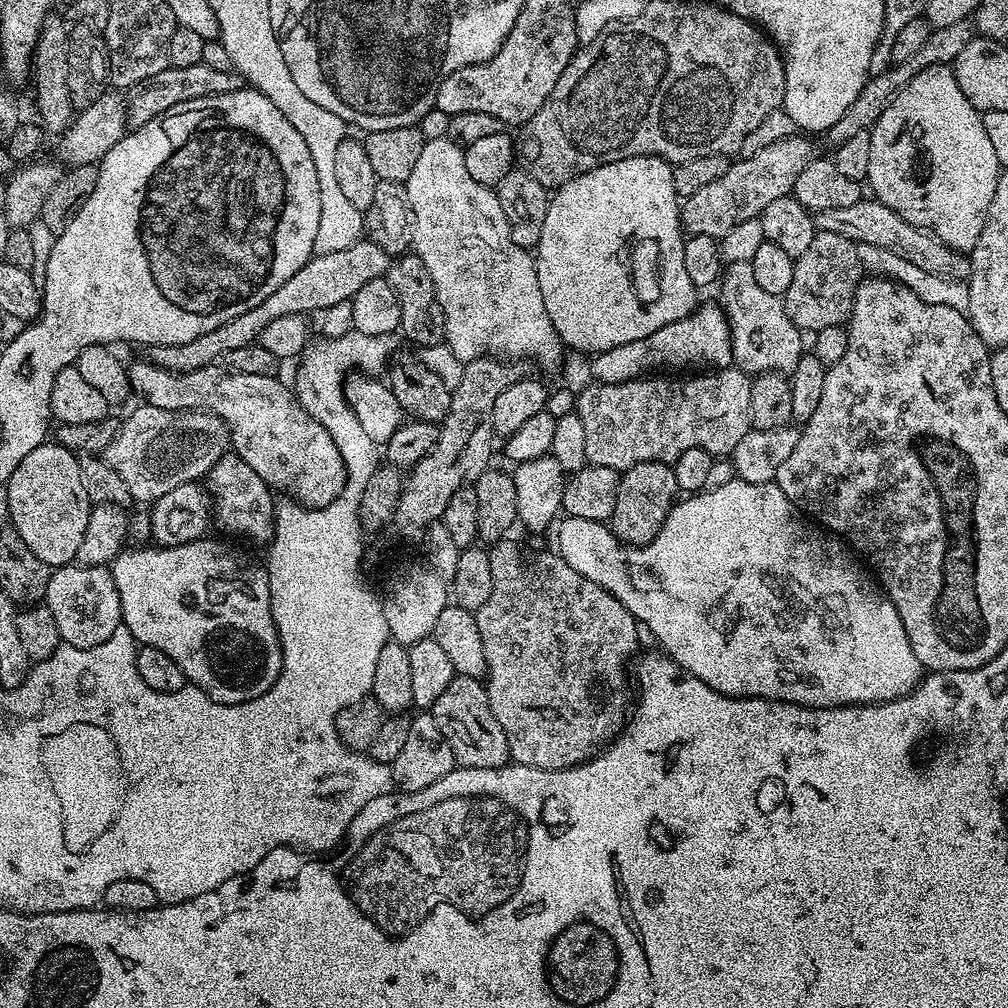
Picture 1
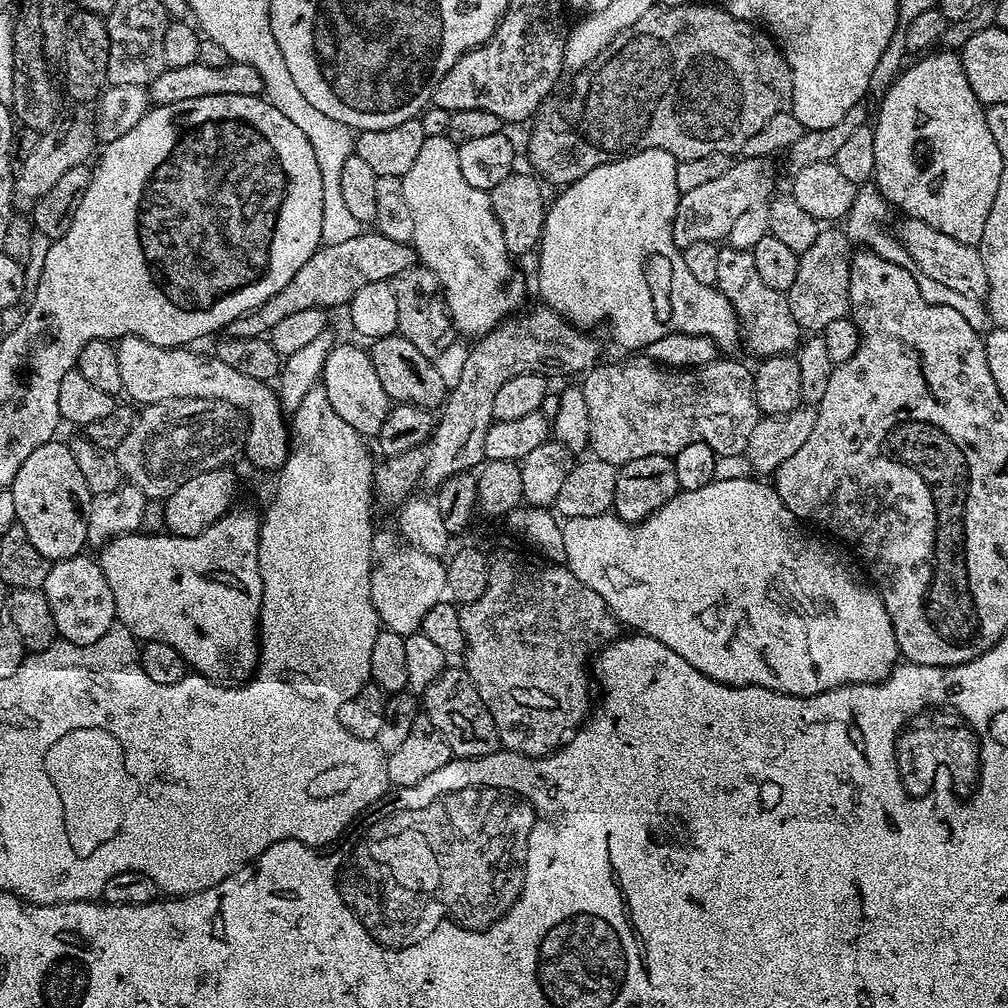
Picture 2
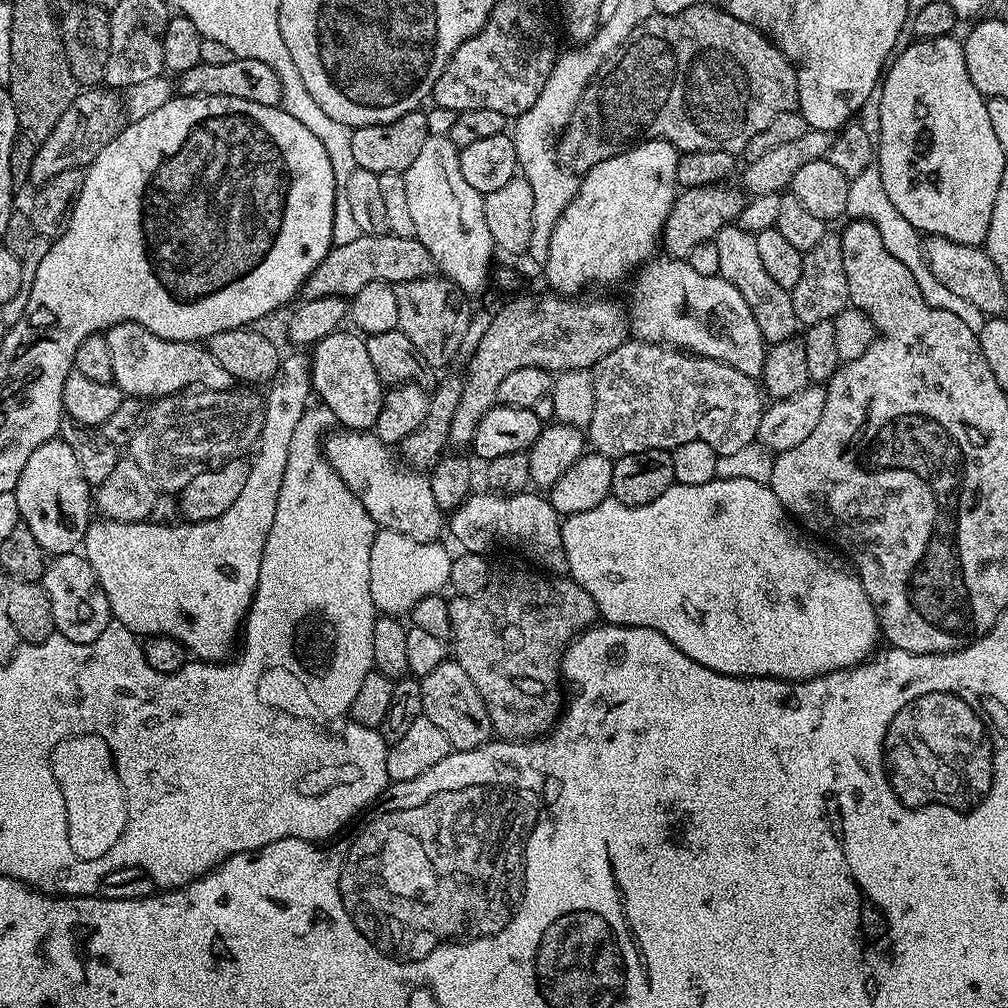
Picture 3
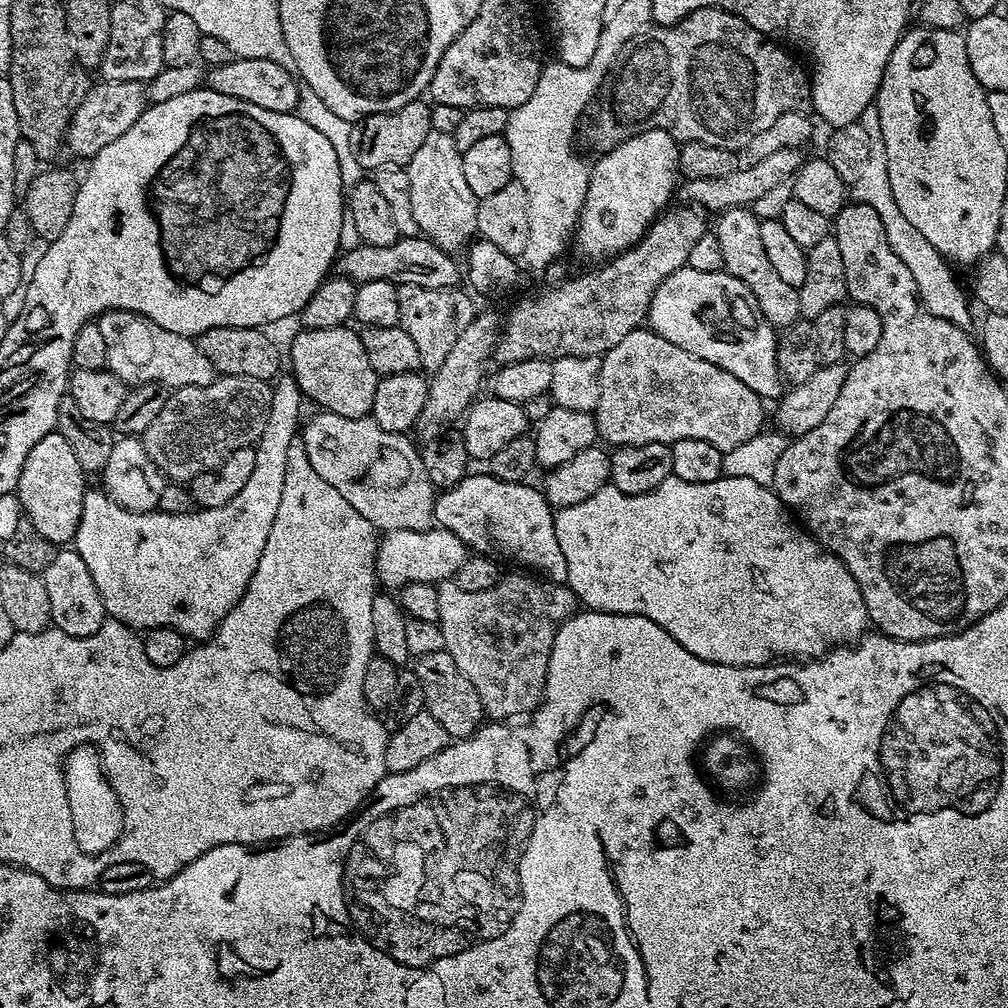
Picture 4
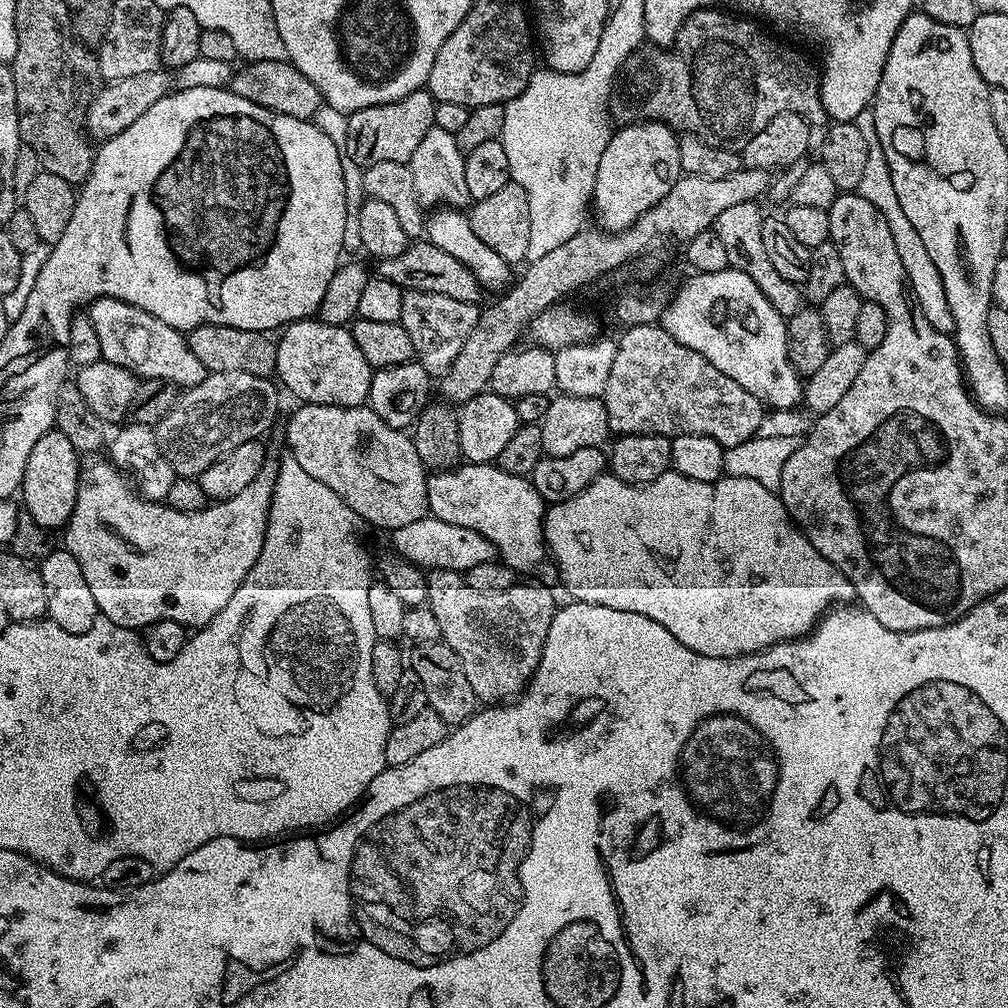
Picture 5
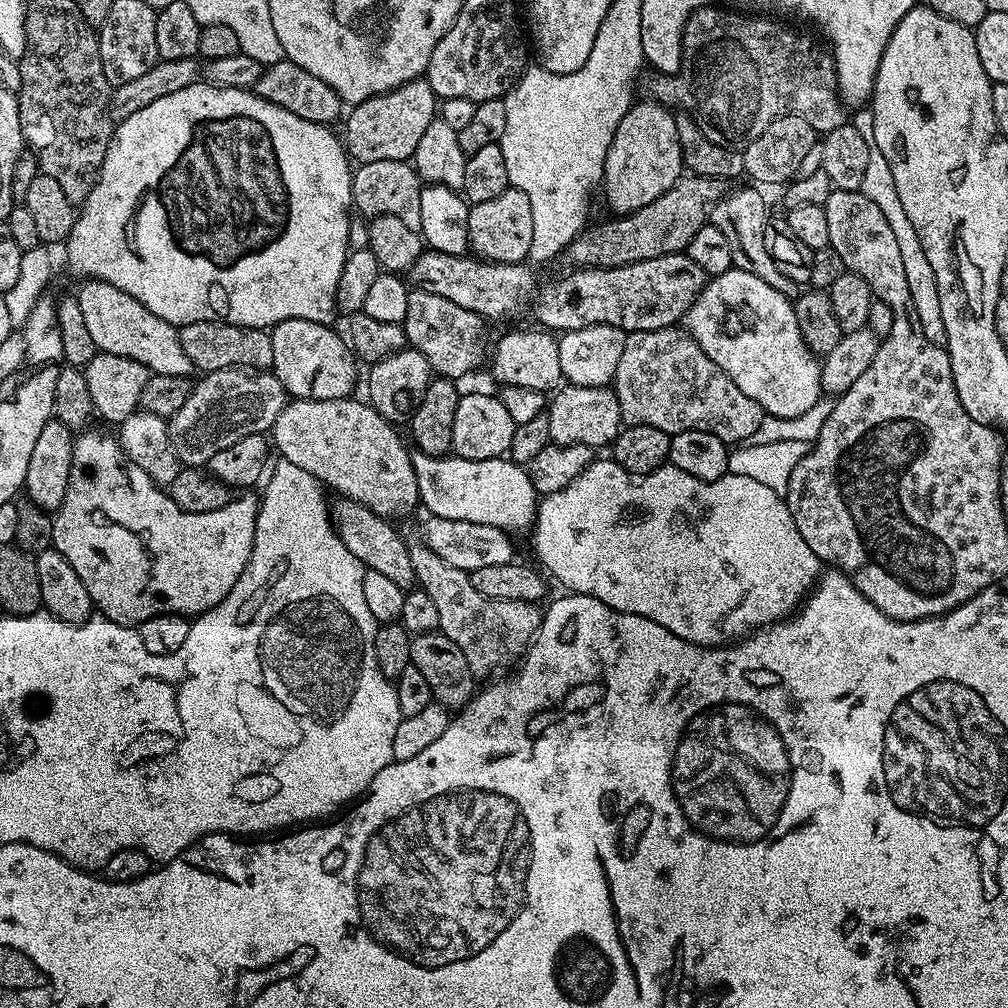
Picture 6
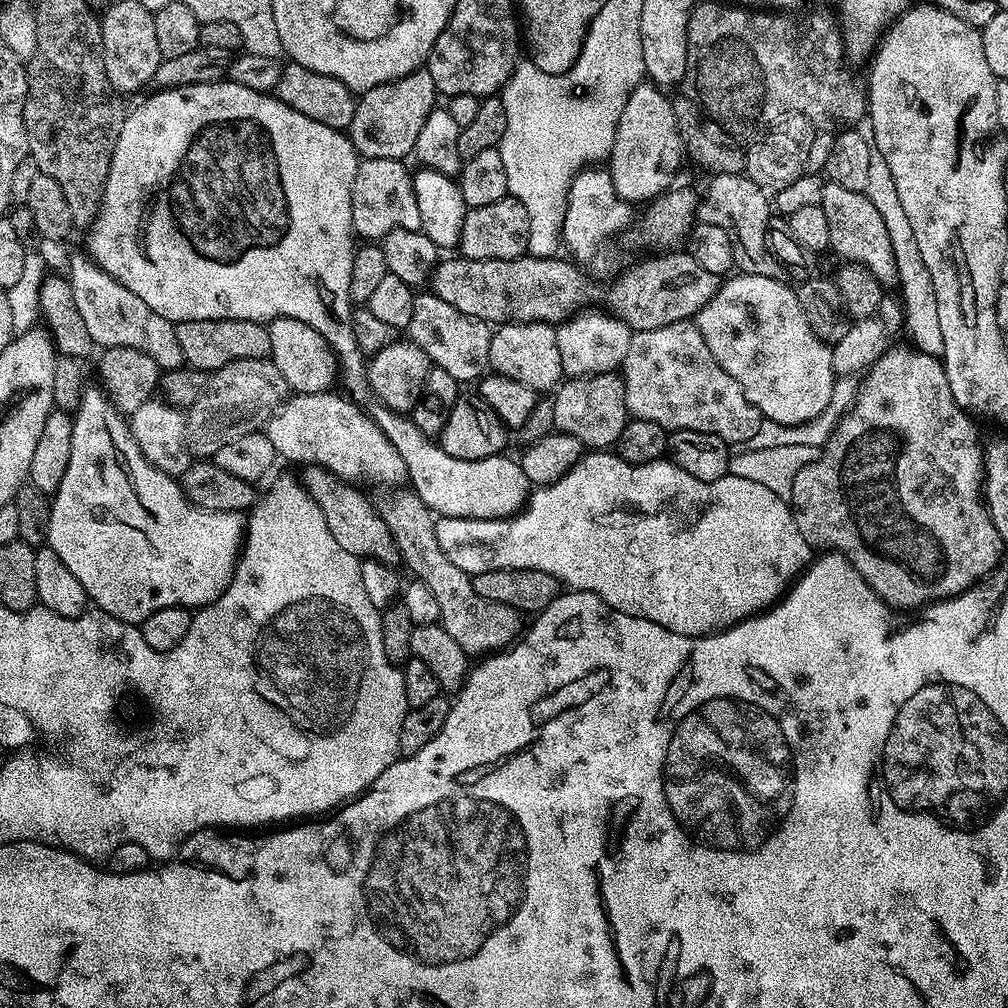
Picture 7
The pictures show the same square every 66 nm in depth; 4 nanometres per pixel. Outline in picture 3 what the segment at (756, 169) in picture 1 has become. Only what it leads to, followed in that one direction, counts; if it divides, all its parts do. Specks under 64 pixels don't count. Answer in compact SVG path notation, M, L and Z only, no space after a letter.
M722 183L714 184L710 188L686 188L677 195L662 233L662 248L668 251L665 253L669 257L687 258L690 250L698 246L698 242L715 240L726 225L739 221L746 196L739 187L728 187L727 183Z

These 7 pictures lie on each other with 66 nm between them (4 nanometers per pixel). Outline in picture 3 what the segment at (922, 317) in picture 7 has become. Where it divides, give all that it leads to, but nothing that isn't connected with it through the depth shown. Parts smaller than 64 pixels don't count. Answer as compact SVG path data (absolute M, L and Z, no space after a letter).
M879 167L867 168L862 170L862 174L849 179L846 213L853 220L869 220L874 226L878 226L878 234L882 234L882 246L886 246L886 250L890 250L890 254L894 254L894 258L898 258L898 262L902 262L902 266L906 266L906 270L914 274L914 282L918 282L918 290L925 302L935 308L950 310L950 314L958 314L958 318L962 318L962 322L966 322L970 330L980 333L986 319L984 312L978 310L974 302L966 302L966 298L953 294L946 286L942 286L942 282L938 282L938 278L934 278L928 260L924 256L922 234L914 226L910 226L910 222L906 222L902 214L898 214L894 202L890 202L886 186L882 186Z

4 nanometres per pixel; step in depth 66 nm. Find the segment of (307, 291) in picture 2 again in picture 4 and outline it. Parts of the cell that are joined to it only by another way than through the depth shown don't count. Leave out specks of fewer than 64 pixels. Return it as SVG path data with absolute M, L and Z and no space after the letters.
M421 234L401 236L390 246L358 245L354 250L344 252L339 257L339 275L352 280L358 286L366 282L385 280L394 285L430 286L431 288L455 288L462 280L462 268L456 265L457 257L451 252L443 252L433 240Z

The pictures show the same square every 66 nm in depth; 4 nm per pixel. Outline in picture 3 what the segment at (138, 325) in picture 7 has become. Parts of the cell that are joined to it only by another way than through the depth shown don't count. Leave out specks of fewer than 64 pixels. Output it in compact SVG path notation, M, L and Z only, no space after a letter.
M116 324L103 333L110 345L110 355L114 365L112 383L119 386L125 396L159 398L171 396L185 390L226 390L233 387L234 381L200 342L174 342L158 338L137 324Z

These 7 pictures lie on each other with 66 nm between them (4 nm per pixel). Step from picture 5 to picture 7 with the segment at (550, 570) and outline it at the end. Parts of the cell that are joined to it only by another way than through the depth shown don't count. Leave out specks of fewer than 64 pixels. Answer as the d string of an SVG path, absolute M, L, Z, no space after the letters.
M379 402L373 405L370 408L372 420L380 427L382 434L390 438L390 446L402 454L402 462L406 462L407 483L437 517L501 520L515 516L527 504L530 485L526 474L522 474L519 459L512 457L511 460L508 454L477 460L454 458L454 454L446 454L446 450L442 450L433 437L422 434L422 430L418 430L407 415L392 412Z

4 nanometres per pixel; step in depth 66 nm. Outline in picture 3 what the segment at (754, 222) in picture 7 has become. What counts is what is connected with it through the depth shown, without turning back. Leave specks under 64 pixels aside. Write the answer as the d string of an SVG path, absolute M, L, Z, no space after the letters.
M733 222L717 234L715 242L718 246L720 276L726 282L730 282L730 286L734 286L738 294L742 294L742 298L746 298L765 341L768 344L777 344L793 339L798 332L798 321L794 314L792 293L789 289L778 286L778 282L774 282L774 278L770 278L770 273L762 266L755 235L740 227L739 223Z

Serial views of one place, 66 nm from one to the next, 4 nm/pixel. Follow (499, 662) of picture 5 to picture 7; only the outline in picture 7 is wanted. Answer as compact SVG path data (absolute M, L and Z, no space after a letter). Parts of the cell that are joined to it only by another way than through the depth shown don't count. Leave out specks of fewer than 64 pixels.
M397 486L384 495L388 496L382 497L380 502L378 500L382 522L386 522L398 546L403 567L408 567L415 579L426 582L426 586L434 590L440 611L440 624L446 634L450 634L450 638L454 638L454 642L458 642L458 646L462 646L462 650L472 658L480 658L509 647L521 635L521 613L515 608L490 602L474 594L472 577L467 572L458 570L458 566L454 566L454 562L450 562L450 558L442 554L442 546L438 546L436 534L437 517L411 487Z

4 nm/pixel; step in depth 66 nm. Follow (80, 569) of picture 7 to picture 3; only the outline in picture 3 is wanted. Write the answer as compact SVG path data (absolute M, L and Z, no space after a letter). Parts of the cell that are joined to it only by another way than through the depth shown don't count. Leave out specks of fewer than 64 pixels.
M285 355L280 361L280 369L272 375L267 388L268 392L264 396L264 421L250 456L246 487L224 513L218 514L218 518L210 518L206 522L179 522L180 524L127 524L96 518L89 523L88 532L84 535L82 555L90 562L110 602L113 621L126 626L137 637L172 636L198 660L220 662L233 655L244 618L258 586L264 543L270 526L274 526L278 490L282 490L286 458L290 458L290 438L294 438L294 430L310 406L308 396L313 395L309 357Z

